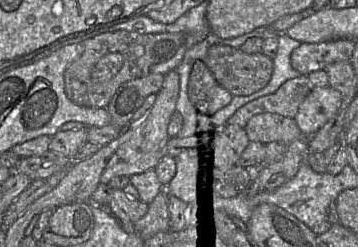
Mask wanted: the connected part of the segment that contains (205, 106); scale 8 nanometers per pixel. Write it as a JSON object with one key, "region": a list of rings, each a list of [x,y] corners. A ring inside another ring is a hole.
{"region":[[[196,61],[188,82],[188,96],[197,114],[215,119],[231,103],[233,95],[214,78],[204,61]]]}

